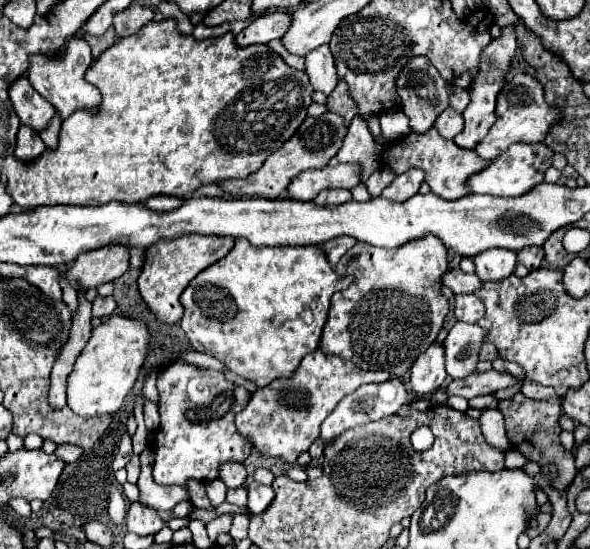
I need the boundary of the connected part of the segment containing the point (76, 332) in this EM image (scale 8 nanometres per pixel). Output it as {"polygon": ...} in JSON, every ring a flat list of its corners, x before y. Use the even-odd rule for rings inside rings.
{"polygon":[[77,291,79,297,79,307,73,315,73,327,71,327,71,337,67,341,67,345,61,349,59,361,53,367,51,373,51,391,49,391,49,403,55,409,65,407,67,395,65,395,65,387,67,387,67,375,73,369,75,359,79,357,79,353,83,351,83,345,89,341,91,337,91,303,85,299,85,291]]}

